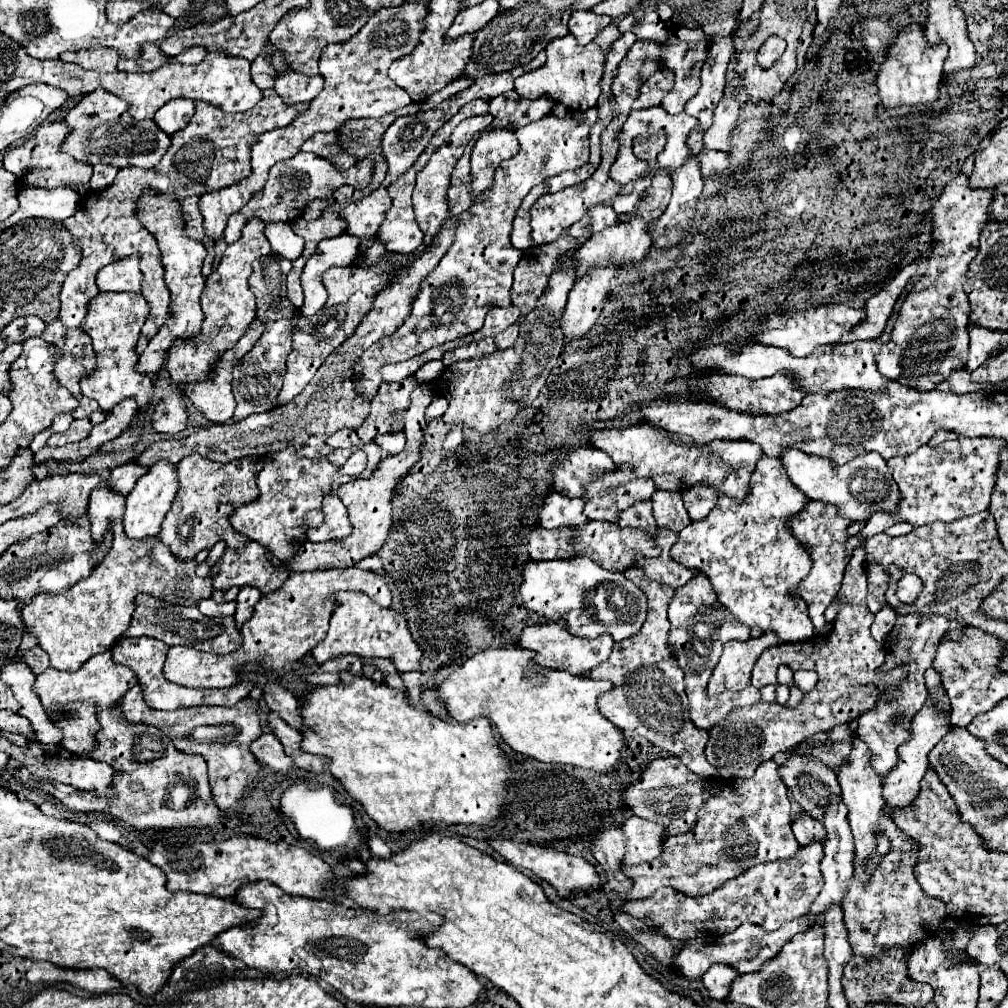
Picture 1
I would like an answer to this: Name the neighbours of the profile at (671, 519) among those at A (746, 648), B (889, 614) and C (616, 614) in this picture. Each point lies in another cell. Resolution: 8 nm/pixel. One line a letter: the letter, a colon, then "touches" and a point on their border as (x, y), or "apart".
A: apart
B: apart
C: apart

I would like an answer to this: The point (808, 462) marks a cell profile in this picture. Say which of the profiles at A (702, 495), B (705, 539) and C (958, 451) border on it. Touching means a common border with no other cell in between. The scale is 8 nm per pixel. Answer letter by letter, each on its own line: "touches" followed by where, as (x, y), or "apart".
A: apart
B: touches (790, 480)
C: touches (898, 493)

